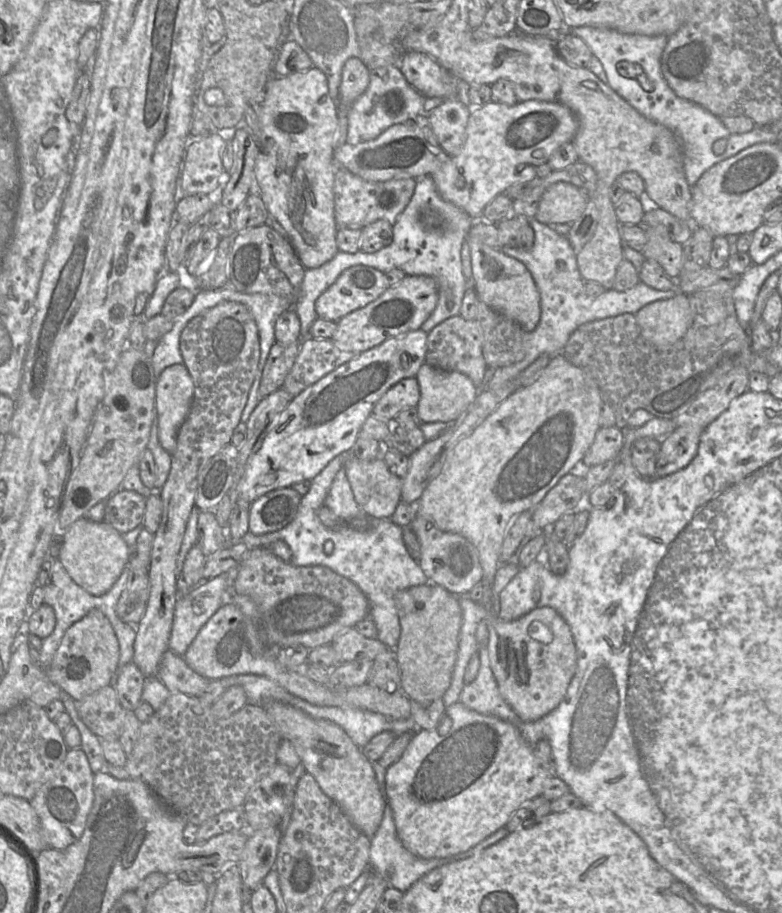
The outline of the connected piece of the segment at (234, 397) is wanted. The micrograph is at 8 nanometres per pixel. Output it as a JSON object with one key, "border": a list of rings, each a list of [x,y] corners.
{"border":[[[221,302],[189,321],[180,336],[180,351],[193,379],[194,392],[189,414],[178,432],[176,450],[171,455],[168,478],[159,490],[163,512],[152,543],[149,598],[146,611],[136,625],[132,658],[145,678],[157,675],[162,655],[168,650],[178,597],[176,558],[195,505],[198,477],[207,462],[231,442],[255,379],[260,342],[254,317],[241,303]]]}

